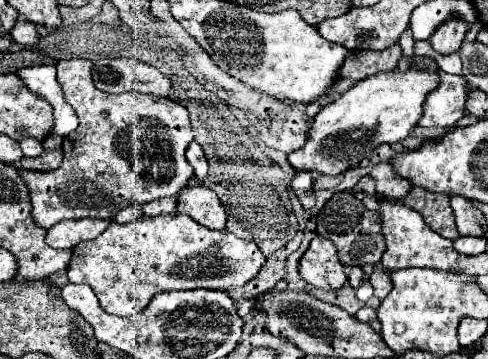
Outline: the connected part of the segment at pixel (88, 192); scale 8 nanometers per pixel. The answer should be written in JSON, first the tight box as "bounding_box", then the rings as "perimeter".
{"bounding_box":[18,58,194,228],"perimeter":[[[84,58],[60,60],[56,64],[58,82],[62,84],[64,96],[80,118],[78,128],[64,138],[62,144],[64,160],[60,168],[50,172],[38,172],[38,170],[32,172],[18,168],[22,180],[30,190],[34,220],[42,228],[50,228],[60,220],[80,220],[80,218],[112,220],[118,214],[118,210],[126,208],[130,202],[146,204],[150,200],[178,194],[180,188],[186,188],[188,180],[194,176],[194,168],[188,164],[184,156],[188,144],[194,140],[188,110],[178,102],[156,94],[142,94],[142,92],[104,94],[94,86],[92,66],[94,62]]]}

